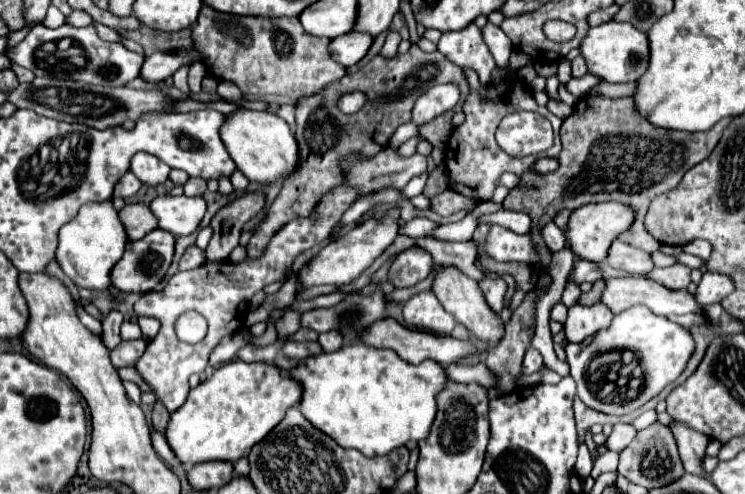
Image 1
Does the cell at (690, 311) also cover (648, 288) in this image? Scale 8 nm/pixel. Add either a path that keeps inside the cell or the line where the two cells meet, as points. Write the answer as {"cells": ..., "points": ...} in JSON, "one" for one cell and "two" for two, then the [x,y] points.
{"cells":"one","points":[[683,308]]}

